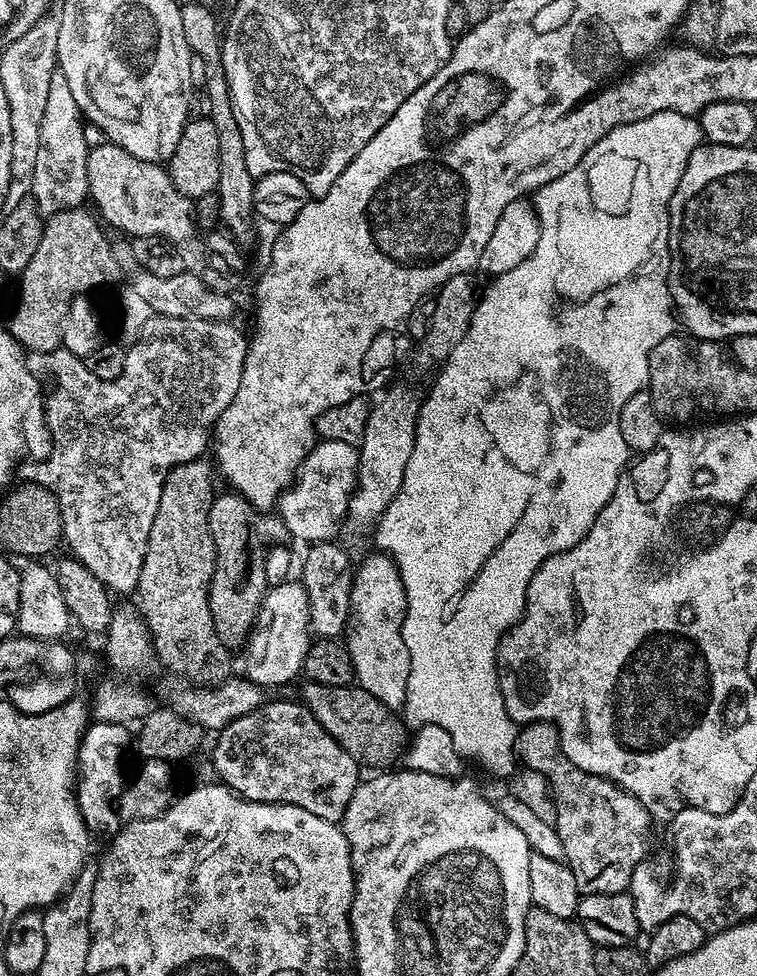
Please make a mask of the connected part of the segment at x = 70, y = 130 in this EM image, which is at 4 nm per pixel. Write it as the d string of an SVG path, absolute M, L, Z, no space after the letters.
M55 71L50 80L48 101L40 126L40 145L31 193L40 214L46 218L73 207L81 207L89 195L87 160L90 142L86 140L82 122L84 123L84 116L74 100L70 84L60 71Z

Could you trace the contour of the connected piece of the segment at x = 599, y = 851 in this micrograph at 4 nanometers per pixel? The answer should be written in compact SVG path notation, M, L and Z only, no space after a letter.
M535 720L533 724L523 725L517 731L516 758L524 768L542 774L542 778L546 778L550 786L552 801L556 807L556 833L558 838L562 838L563 863L567 864L570 874L574 874L574 882L580 895L628 892L634 870L645 863L644 843L648 840L650 817L642 802L638 802L638 798L631 796L626 789L608 777L590 774L574 766L574 762L566 758L560 735L551 720Z

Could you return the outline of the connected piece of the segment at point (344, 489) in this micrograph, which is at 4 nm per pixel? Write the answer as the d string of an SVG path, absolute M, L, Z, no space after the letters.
M320 440L300 464L296 478L284 490L278 501L278 516L295 540L319 542L331 540L342 528L348 515L348 503L356 490L356 475L360 465L357 445L333 440Z

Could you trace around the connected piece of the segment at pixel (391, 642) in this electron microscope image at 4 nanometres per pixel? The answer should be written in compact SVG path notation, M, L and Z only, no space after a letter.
M375 555L358 564L352 578L352 625L346 632L346 647L354 662L359 687L374 694L386 707L400 710L406 702L410 682L410 650L406 650L406 638L402 638L408 599L391 556Z

